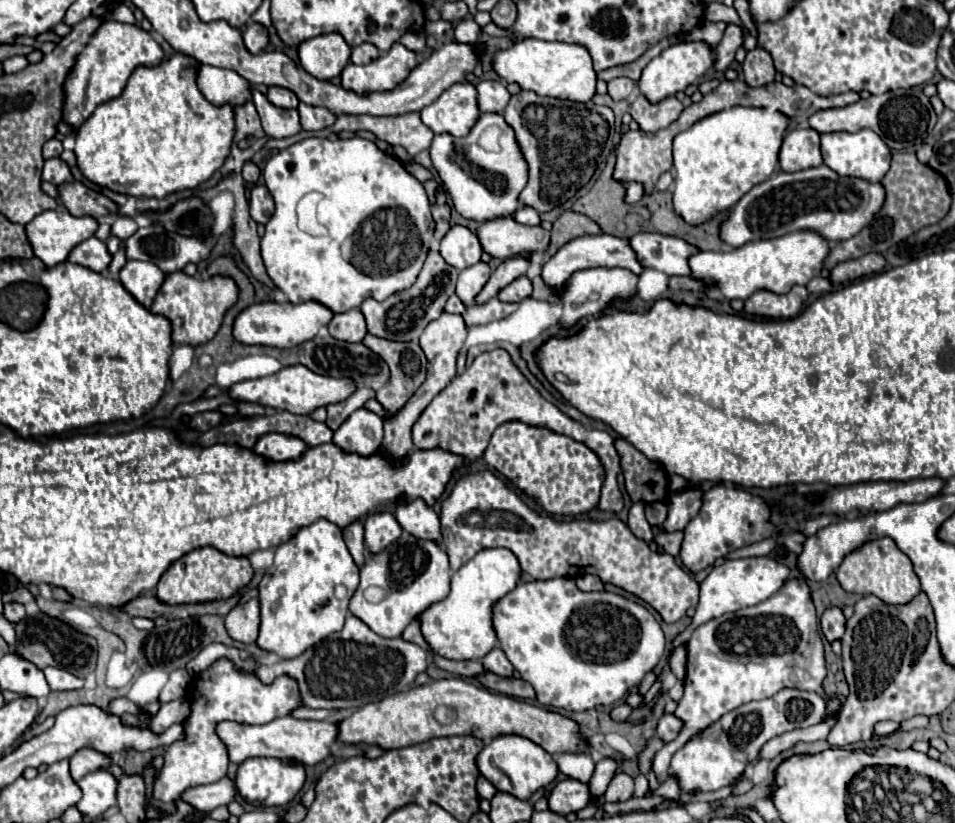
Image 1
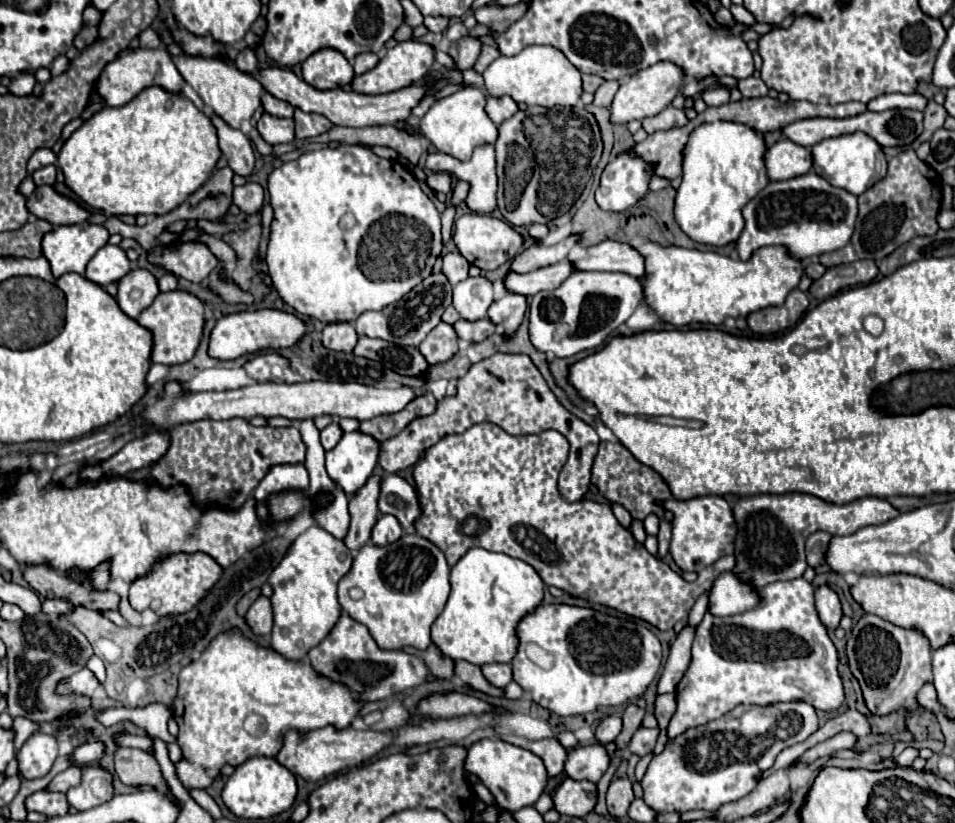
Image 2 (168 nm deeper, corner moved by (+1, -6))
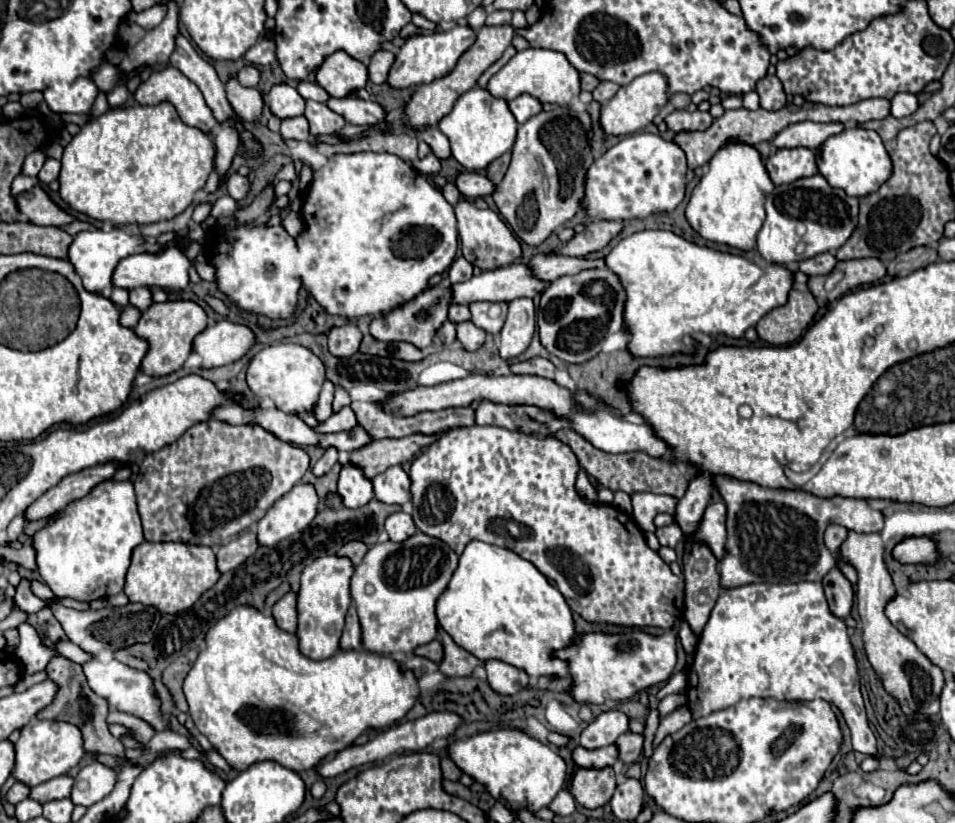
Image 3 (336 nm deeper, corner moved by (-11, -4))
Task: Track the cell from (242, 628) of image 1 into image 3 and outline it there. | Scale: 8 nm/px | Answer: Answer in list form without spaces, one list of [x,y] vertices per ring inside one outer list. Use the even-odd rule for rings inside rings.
[[[289,592],[283,598],[279,598],[271,610],[277,626],[285,632],[295,632],[297,626],[297,610],[295,610],[295,594]]]

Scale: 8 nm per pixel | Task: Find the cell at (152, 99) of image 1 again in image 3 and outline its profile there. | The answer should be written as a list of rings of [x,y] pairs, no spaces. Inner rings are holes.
[[[161,102],[157,106],[135,104],[129,108],[113,108],[83,126],[81,132],[65,146],[59,192],[75,210],[95,220],[111,220],[119,228],[171,220],[179,216],[193,202],[195,192],[205,186],[207,176],[215,168],[215,154],[213,138],[195,126],[187,126],[171,102]]]

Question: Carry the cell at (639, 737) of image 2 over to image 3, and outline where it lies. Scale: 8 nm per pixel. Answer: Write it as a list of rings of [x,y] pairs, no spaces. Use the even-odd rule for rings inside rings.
[[[627,732],[627,734],[621,734],[617,738],[617,746],[619,746],[619,758],[625,762],[625,764],[631,764],[635,760],[639,760],[641,756],[641,750],[643,750],[643,734],[633,734],[633,732]]]

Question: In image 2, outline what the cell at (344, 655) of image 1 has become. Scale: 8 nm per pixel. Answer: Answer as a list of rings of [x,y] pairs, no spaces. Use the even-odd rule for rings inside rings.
[[[341,612],[341,618],[327,634],[327,638],[315,648],[311,648],[307,656],[317,674],[345,682],[351,690],[359,692],[365,702],[383,700],[395,692],[419,686],[429,674],[427,666],[417,656],[405,654],[401,650],[381,650],[371,638],[369,630],[363,624],[355,622],[347,612]]]

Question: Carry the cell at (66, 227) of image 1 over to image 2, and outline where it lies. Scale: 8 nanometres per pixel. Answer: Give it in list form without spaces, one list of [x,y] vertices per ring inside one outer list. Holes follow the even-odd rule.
[[[95,224],[57,226],[43,238],[43,256],[49,260],[55,278],[69,272],[83,274],[91,256],[109,242],[109,236],[105,226]]]

